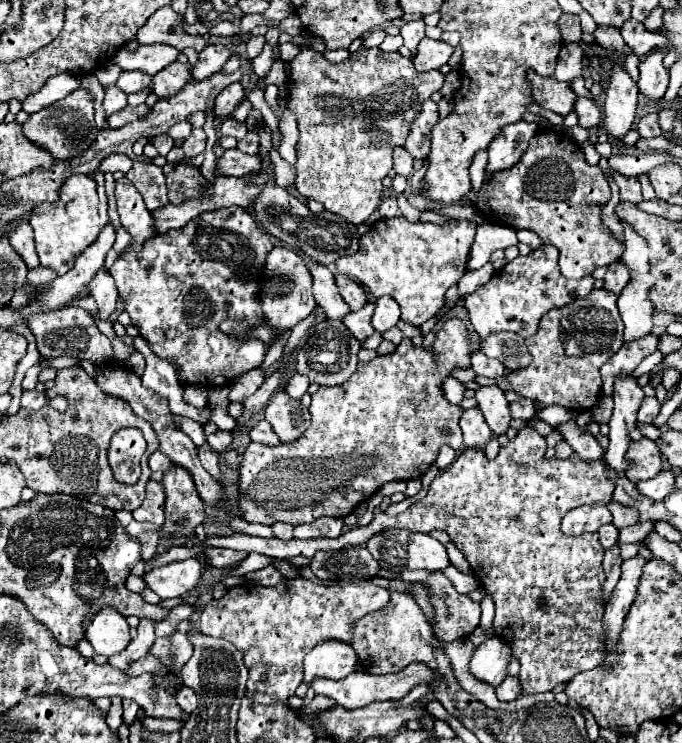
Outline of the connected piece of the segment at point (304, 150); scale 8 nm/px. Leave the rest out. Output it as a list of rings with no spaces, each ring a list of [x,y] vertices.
[[[311,48],[301,50],[289,62],[287,80],[287,106],[297,116],[299,126],[297,190],[347,222],[363,224],[383,198],[381,180],[393,168],[393,148],[405,144],[421,104],[441,84],[439,70],[421,74],[413,68],[411,58],[399,52],[387,54],[369,48],[333,64]]]

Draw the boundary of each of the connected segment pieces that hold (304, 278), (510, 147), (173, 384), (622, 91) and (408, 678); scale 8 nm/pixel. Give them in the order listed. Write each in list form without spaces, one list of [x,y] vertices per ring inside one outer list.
[[[273,248],[267,256],[267,266],[265,266],[265,276],[269,276],[269,288],[263,288],[263,294],[261,294],[261,306],[263,306],[263,314],[267,318],[265,326],[259,326],[259,328],[253,328],[253,330],[247,330],[243,322],[239,320],[225,320],[221,324],[221,330],[225,334],[233,334],[233,336],[257,336],[261,338],[263,342],[269,342],[273,344],[277,340],[277,336],[295,326],[297,322],[301,322],[303,318],[307,318],[313,308],[317,306],[317,302],[313,300],[313,294],[311,294],[311,274],[303,262],[303,258],[287,248]]]
[[[523,120],[517,124],[511,124],[509,128],[503,128],[501,136],[497,136],[497,140],[493,140],[493,144],[489,144],[487,172],[493,174],[497,170],[505,170],[505,168],[511,168],[513,164],[517,164],[517,160],[525,152],[527,144],[535,136],[535,132],[537,132],[537,124],[523,122]]]
[[[135,336],[133,338],[133,346],[137,348],[137,352],[141,352],[147,360],[147,368],[141,376],[145,388],[149,390],[157,390],[163,398],[169,400],[169,406],[171,406],[171,412],[177,414],[177,416],[183,416],[183,418],[191,418],[199,424],[207,424],[211,420],[211,408],[203,408],[203,410],[197,410],[193,406],[189,406],[183,396],[181,396],[181,384],[177,382],[177,374],[175,374],[175,368],[165,362],[165,360],[159,360],[153,350],[149,348],[149,344],[145,342],[143,336]]]
[[[615,66],[605,88],[605,106],[603,106],[603,126],[615,138],[623,136],[635,118],[637,110],[637,86],[625,68]]]
[[[409,664],[403,672],[397,674],[385,674],[385,676],[373,676],[369,672],[353,672],[343,680],[325,680],[325,678],[317,678],[313,680],[313,690],[317,694],[325,694],[329,698],[333,698],[339,706],[347,708],[347,710],[357,710],[357,708],[365,708],[371,702],[385,702],[385,700],[399,700],[403,698],[413,686],[417,684],[431,684],[437,676],[425,666],[425,664]]]

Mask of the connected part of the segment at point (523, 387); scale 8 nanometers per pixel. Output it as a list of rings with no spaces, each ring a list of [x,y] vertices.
[[[593,290],[587,298],[575,300],[565,308],[549,310],[545,316],[541,316],[539,330],[531,338],[527,338],[525,344],[533,360],[527,368],[519,368],[509,374],[511,388],[519,396],[529,398],[535,404],[537,412],[553,404],[563,406],[567,410],[591,410],[601,398],[599,368],[623,346],[623,324],[617,310],[617,296],[609,290]]]

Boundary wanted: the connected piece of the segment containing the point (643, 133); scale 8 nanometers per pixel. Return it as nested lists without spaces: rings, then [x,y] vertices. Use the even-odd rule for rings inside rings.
[[[651,112],[647,116],[643,116],[637,124],[637,132],[641,138],[655,138],[655,136],[661,136],[663,130],[659,128],[659,120],[657,120],[657,114]]]

